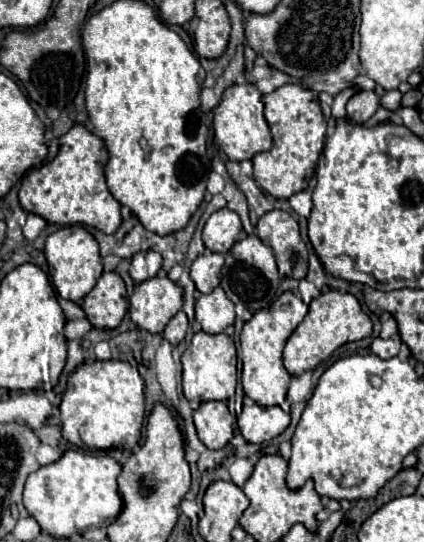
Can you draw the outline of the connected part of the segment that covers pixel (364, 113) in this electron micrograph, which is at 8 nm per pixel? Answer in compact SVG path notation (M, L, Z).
M362 90L358 94L354 94L348 104L346 104L346 118L356 122L356 124L364 124L376 110L378 110L380 102L378 96L374 92Z

